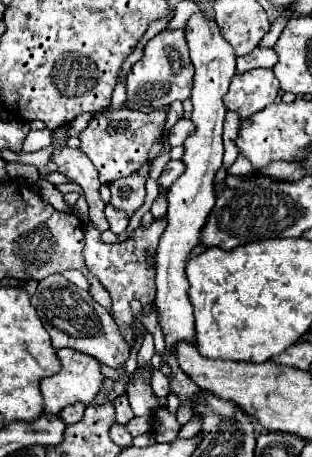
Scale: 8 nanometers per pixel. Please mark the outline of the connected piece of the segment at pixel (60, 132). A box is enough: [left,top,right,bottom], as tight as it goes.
[51,126,109,230]

